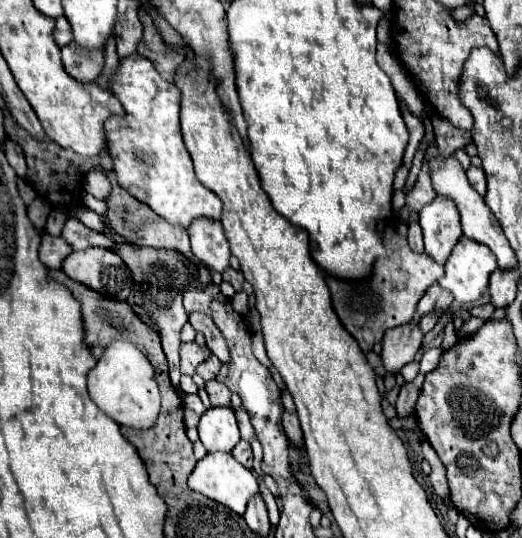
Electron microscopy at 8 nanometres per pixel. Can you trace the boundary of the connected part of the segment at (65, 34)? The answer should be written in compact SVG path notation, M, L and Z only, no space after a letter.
M58 17L56 19L56 29L54 29L54 39L60 47L68 45L72 41L72 29L70 29L70 23L66 21L66 17Z

